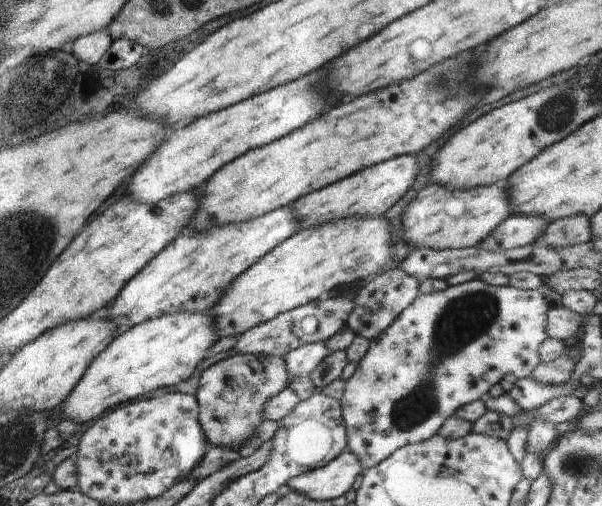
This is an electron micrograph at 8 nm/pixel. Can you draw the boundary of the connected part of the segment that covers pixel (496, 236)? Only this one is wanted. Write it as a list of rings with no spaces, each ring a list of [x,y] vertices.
[[[511,214],[482,240],[480,246],[496,253],[531,245],[545,226],[542,218]]]

